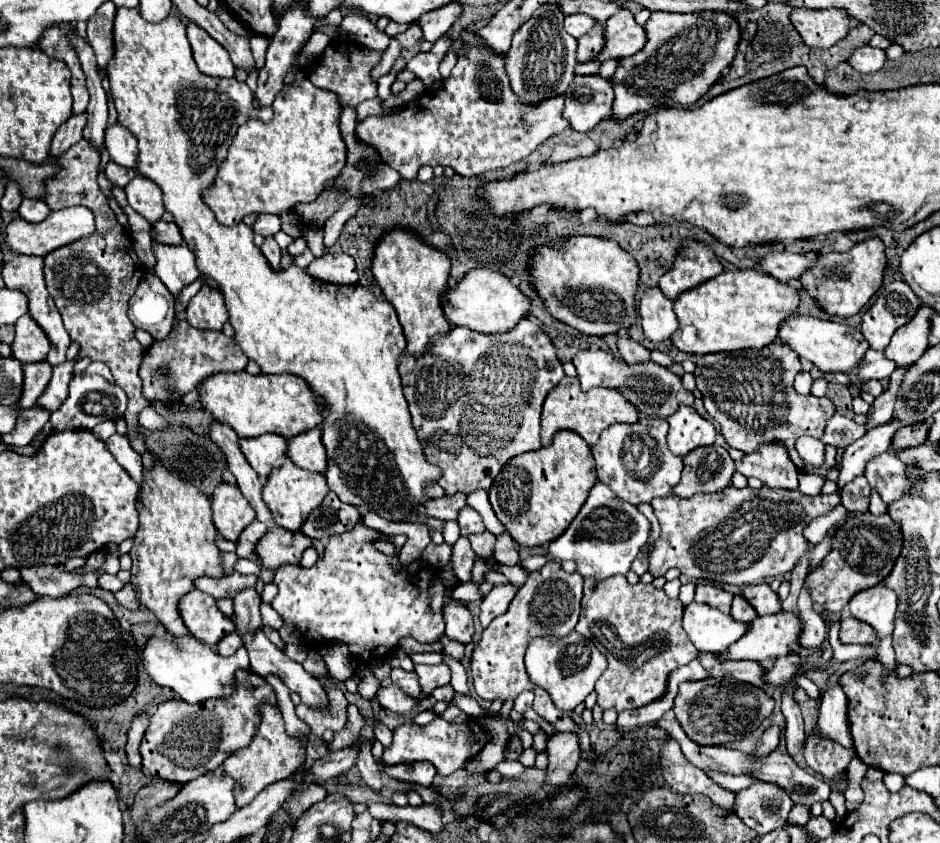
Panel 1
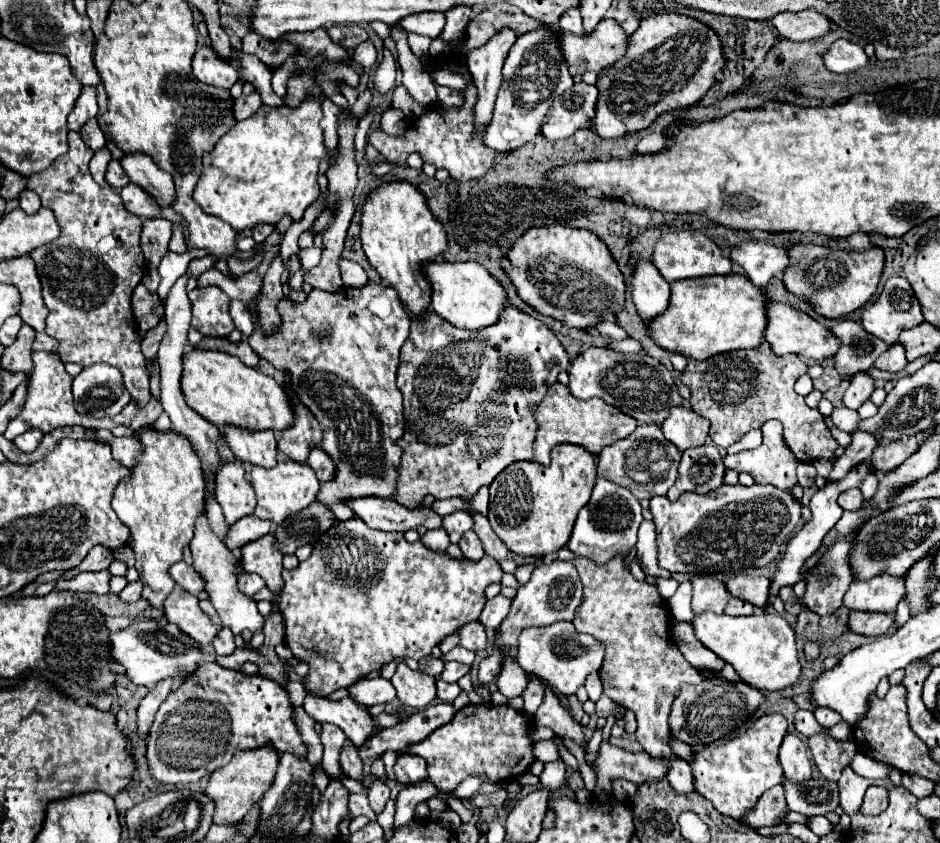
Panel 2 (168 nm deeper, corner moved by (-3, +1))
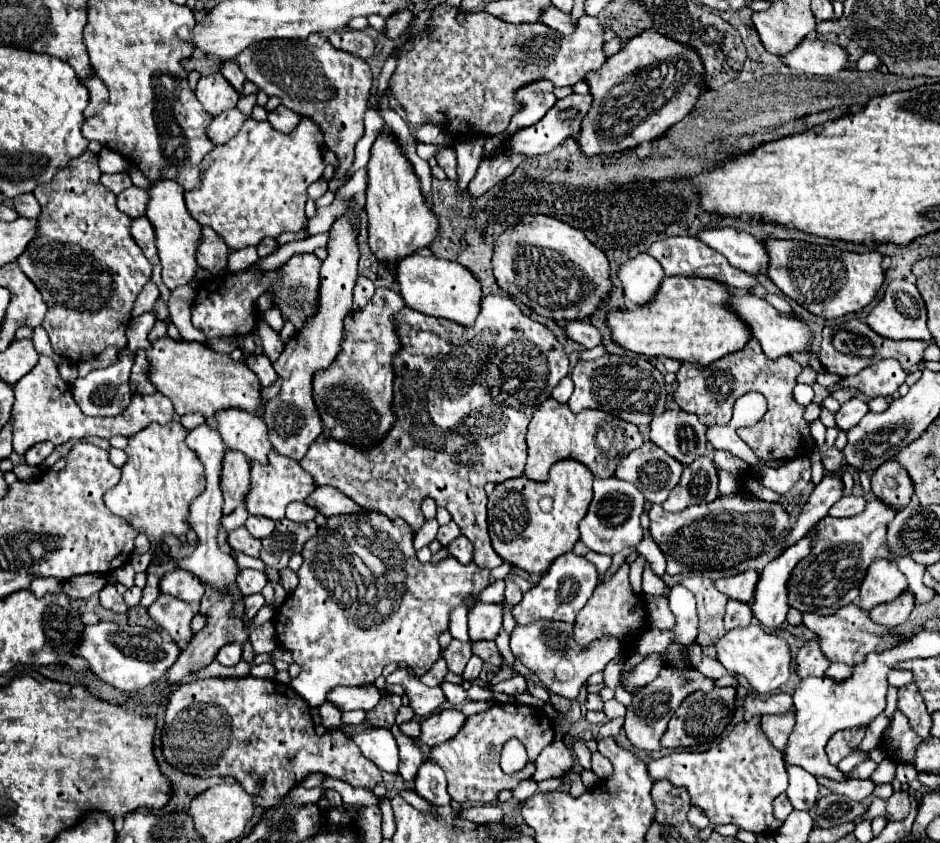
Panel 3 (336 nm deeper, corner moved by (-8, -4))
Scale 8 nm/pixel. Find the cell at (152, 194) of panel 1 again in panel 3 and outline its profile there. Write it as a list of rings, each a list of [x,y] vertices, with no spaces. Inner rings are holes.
[[[129,187],[123,193],[117,195],[117,207],[127,213],[131,219],[137,219],[141,215],[145,215],[145,207],[147,207],[147,191],[139,189],[139,187]]]

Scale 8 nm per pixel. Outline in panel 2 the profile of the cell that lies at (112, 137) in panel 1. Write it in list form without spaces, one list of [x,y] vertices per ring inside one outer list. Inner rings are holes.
[[[144,152],[124,154],[120,164],[122,164],[124,172],[128,174],[128,178],[134,184],[146,188],[146,192],[150,192],[162,206],[172,204],[172,200],[174,200],[172,176],[168,172],[162,172],[148,154],[144,154]]]

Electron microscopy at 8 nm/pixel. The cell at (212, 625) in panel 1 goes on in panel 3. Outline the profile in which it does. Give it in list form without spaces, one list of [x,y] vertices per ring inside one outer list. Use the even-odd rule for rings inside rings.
[[[159,595],[157,601],[147,607],[147,613],[159,627],[163,627],[173,637],[175,643],[185,645],[191,641],[193,633],[189,629],[189,623],[195,611],[185,601],[177,601],[171,595]]]

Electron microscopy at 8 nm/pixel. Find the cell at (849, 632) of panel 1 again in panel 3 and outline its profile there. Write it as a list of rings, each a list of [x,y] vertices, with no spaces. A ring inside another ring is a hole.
[[[907,589],[907,593],[903,593],[903,597],[897,597],[895,601],[889,601],[887,605],[877,605],[875,609],[871,609],[869,615],[879,625],[899,627],[905,623],[905,619],[913,611],[913,607],[915,607],[915,597]]]

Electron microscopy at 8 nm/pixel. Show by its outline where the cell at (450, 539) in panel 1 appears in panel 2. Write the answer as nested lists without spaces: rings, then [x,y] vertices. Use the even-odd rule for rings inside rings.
[[[436,528],[436,530],[428,530],[422,538],[420,538],[428,548],[444,552],[450,546],[450,536],[446,536],[444,528]]]

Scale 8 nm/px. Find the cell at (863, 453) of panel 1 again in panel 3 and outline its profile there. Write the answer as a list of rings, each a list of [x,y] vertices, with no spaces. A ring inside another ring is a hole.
[[[809,531],[799,543],[785,549],[775,561],[771,561],[759,575],[759,585],[755,587],[753,617],[769,629],[783,625],[787,607],[787,579],[793,567],[811,551],[811,533]]]

